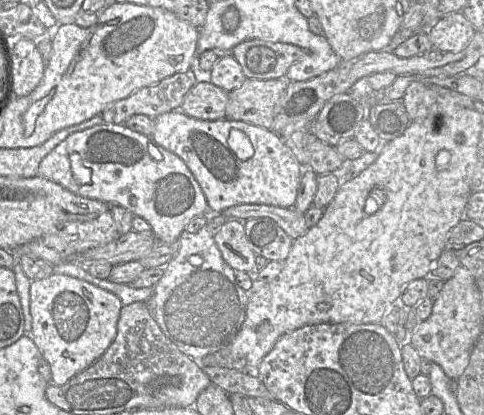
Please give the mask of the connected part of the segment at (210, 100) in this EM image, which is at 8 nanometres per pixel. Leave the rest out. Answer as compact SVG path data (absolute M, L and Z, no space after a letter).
M196 82L185 95L179 110L200 120L218 120L225 118L229 92L212 82Z

